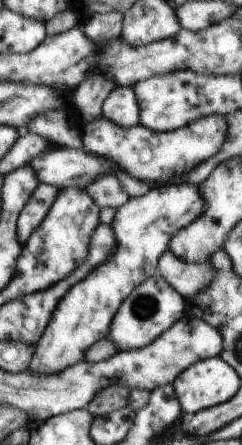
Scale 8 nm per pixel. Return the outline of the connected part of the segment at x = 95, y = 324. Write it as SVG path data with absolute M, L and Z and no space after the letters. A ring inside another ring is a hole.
M181 183L180 185L162 184L142 197L130 197L123 206L116 209L111 223L115 237L113 254L96 270L92 270L82 282L78 282L78 286L72 286L66 298L58 302L58 310L54 310L52 320L46 326L40 341L34 346L33 358L28 369L35 371L38 375L46 375L58 373L83 361L86 350L89 350L94 342L109 336L110 324L122 302L125 302L125 299L129 298L140 284L158 274L160 256L168 249L169 241L174 234L183 227L188 227L204 211L204 208L199 189L192 184Z

